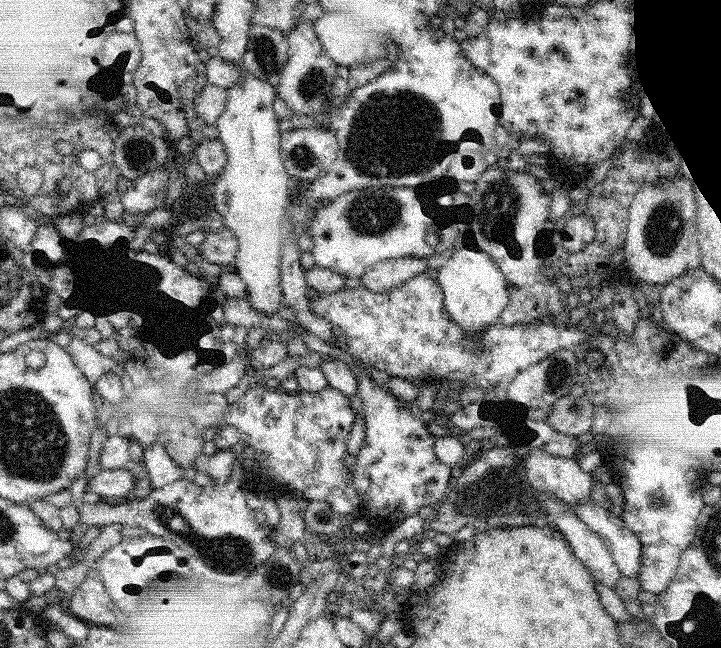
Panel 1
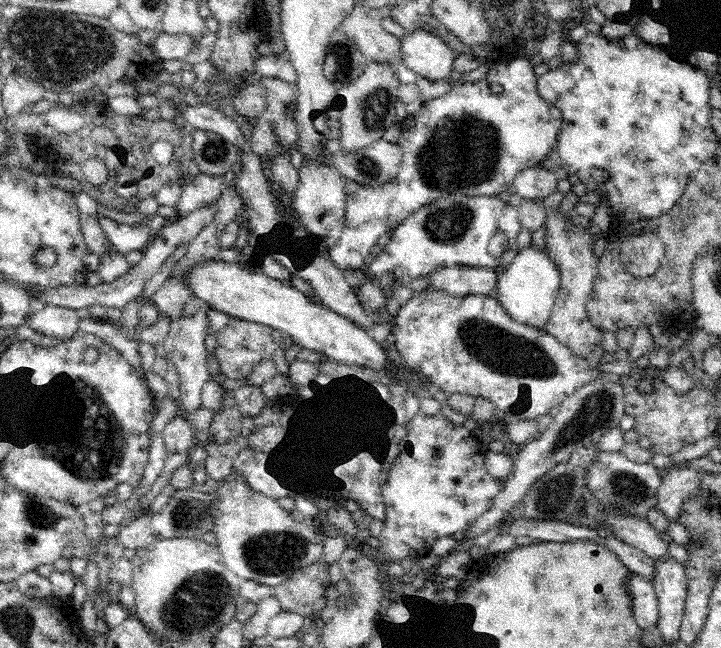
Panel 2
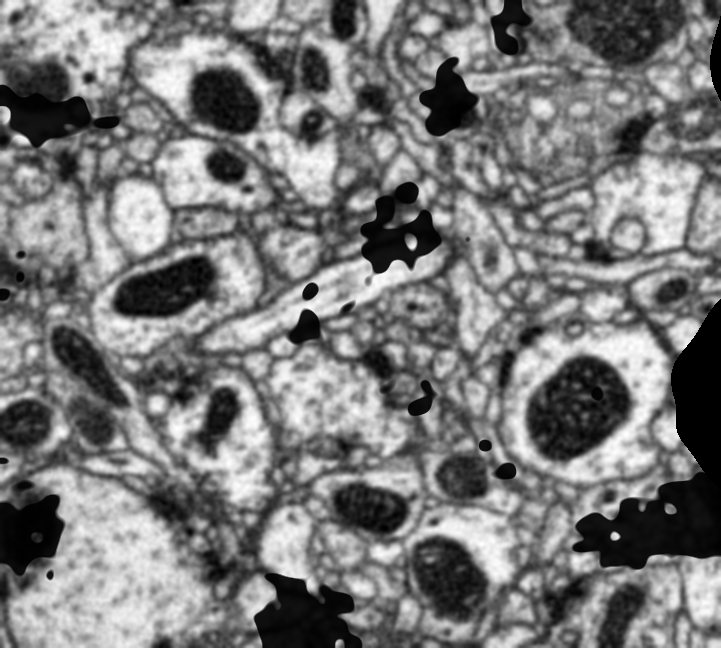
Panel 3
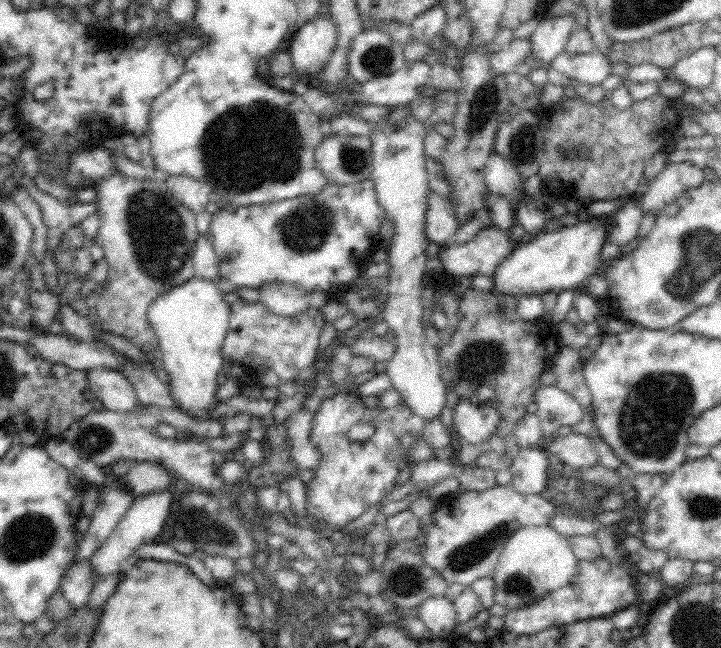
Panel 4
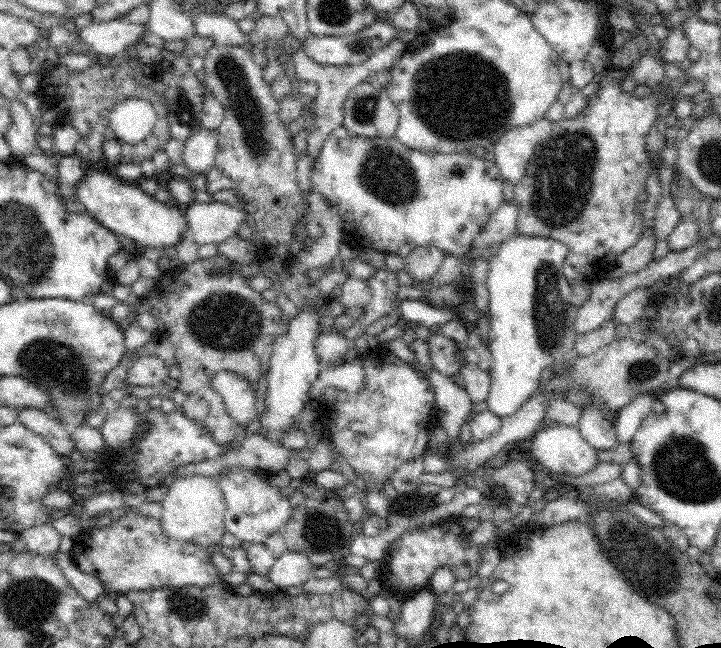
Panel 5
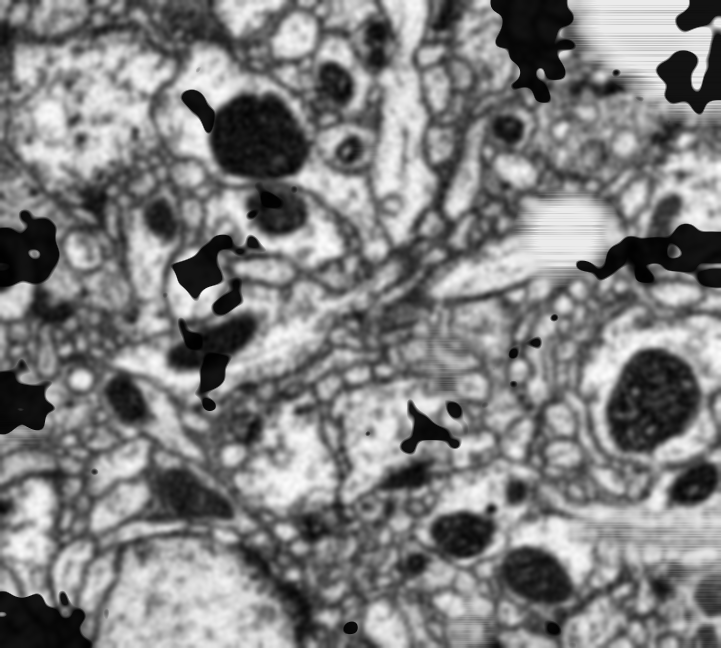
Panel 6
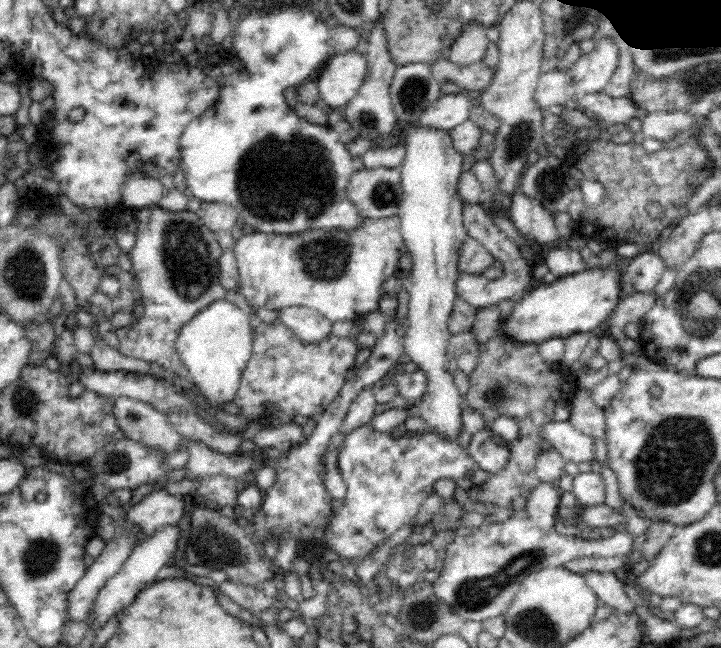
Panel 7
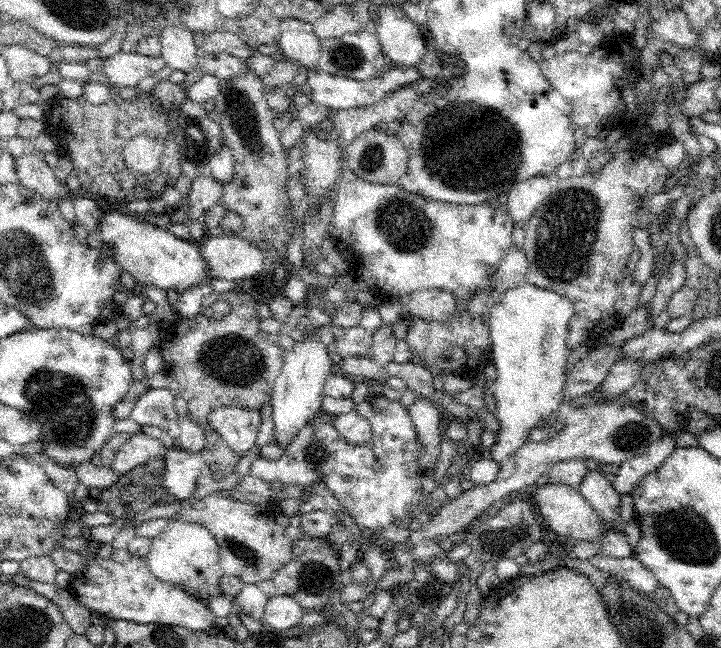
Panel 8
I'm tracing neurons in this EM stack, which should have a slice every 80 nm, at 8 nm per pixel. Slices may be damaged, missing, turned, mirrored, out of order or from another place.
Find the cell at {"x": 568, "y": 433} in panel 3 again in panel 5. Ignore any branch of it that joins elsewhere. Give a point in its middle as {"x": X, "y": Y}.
{"x": 66, "y": 345}

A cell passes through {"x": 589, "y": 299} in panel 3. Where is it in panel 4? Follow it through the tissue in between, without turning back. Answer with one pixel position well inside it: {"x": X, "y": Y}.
{"x": 716, "y": 320}

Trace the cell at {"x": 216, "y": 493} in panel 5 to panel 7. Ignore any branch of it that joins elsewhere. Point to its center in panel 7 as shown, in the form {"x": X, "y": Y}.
{"x": 555, "y": 605}

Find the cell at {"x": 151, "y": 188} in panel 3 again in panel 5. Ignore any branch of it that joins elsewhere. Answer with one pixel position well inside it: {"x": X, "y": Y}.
{"x": 531, "y": 321}

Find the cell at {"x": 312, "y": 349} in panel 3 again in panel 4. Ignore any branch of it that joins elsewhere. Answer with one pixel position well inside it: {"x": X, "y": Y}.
{"x": 353, "y": 476}

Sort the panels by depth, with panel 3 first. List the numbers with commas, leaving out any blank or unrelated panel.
3, 2, 6, 1, 7, 4, 8, 5

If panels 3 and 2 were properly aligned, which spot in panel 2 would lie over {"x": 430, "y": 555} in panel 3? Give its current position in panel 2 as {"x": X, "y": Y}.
{"x": 215, "y": 592}

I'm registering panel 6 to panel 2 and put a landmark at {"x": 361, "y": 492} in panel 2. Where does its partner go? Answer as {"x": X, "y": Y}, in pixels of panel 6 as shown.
{"x": 368, "y": 475}

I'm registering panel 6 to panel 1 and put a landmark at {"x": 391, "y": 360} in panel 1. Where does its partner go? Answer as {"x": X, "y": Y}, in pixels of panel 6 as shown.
{"x": 283, "y": 360}

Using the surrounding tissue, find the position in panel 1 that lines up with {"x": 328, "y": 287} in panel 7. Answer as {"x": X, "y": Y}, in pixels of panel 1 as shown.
{"x": 359, "y": 244}

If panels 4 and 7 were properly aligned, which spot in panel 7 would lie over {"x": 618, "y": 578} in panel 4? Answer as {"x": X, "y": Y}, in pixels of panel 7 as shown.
{"x": 634, "y": 619}

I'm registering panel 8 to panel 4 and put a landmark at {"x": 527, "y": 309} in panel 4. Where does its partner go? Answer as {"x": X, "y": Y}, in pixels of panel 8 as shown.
{"x": 193, "y": 309}

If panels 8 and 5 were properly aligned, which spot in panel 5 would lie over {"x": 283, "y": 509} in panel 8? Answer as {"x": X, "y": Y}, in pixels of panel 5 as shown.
{"x": 288, "y": 467}

